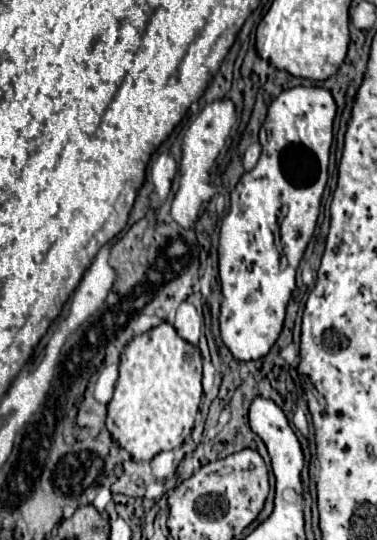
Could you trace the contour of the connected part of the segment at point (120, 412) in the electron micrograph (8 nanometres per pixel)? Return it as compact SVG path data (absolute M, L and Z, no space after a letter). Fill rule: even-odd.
M161 322L153 330L135 336L121 354L119 380L107 410L107 430L135 462L151 460L163 450L179 448L193 430L203 394L203 358L197 346L189 346L177 330Z

